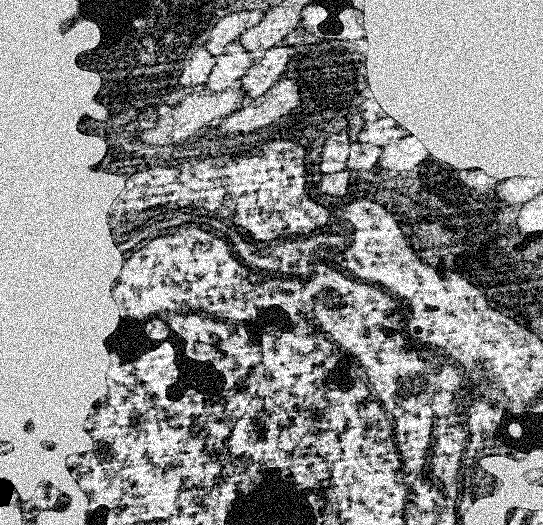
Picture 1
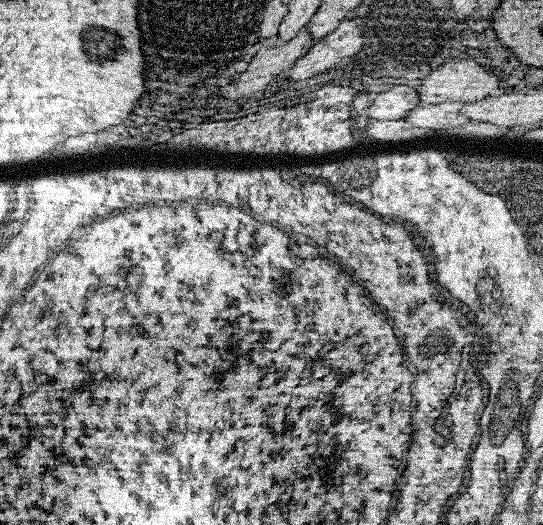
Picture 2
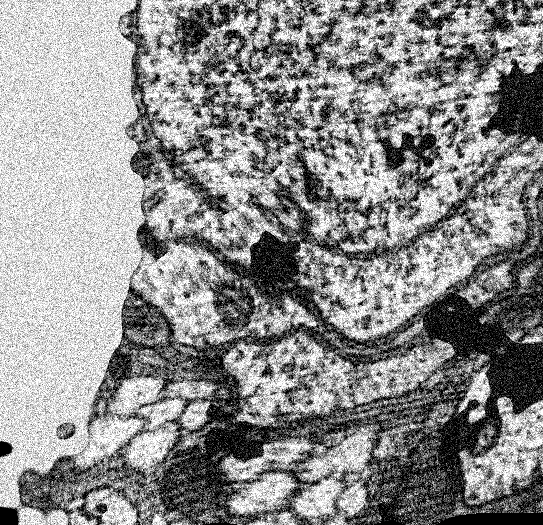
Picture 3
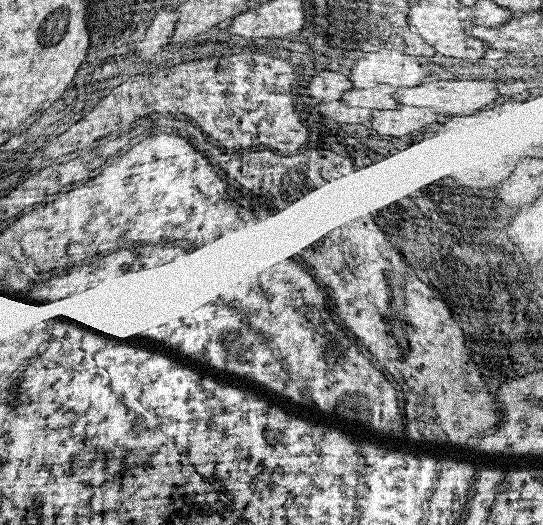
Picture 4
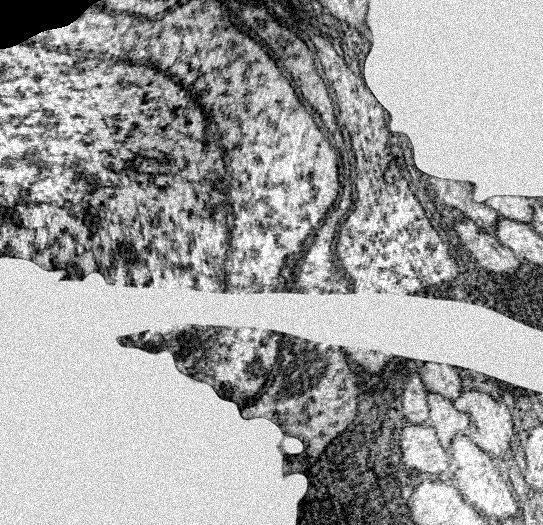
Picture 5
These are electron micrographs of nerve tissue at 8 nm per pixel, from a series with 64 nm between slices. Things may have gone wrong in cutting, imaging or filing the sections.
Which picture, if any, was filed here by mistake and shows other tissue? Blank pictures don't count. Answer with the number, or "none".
none

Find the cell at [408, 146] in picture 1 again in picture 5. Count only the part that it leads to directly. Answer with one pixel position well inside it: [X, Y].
[422, 455]

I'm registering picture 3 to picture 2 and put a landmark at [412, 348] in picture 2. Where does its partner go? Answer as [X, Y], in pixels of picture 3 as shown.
[152, 159]

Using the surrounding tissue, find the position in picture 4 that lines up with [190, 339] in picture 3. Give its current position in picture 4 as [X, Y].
[334, 159]

